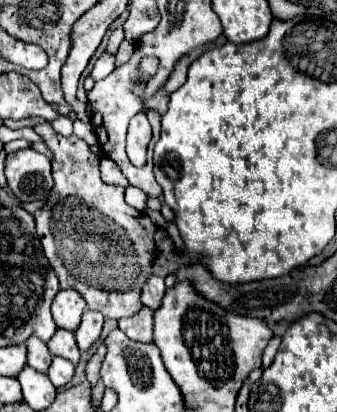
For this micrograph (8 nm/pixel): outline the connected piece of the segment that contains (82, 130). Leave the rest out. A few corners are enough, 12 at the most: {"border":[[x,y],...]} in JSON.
{"border":[[74,123],[74,133],[82,137],[88,145],[96,143],[92,127],[82,123]]}

